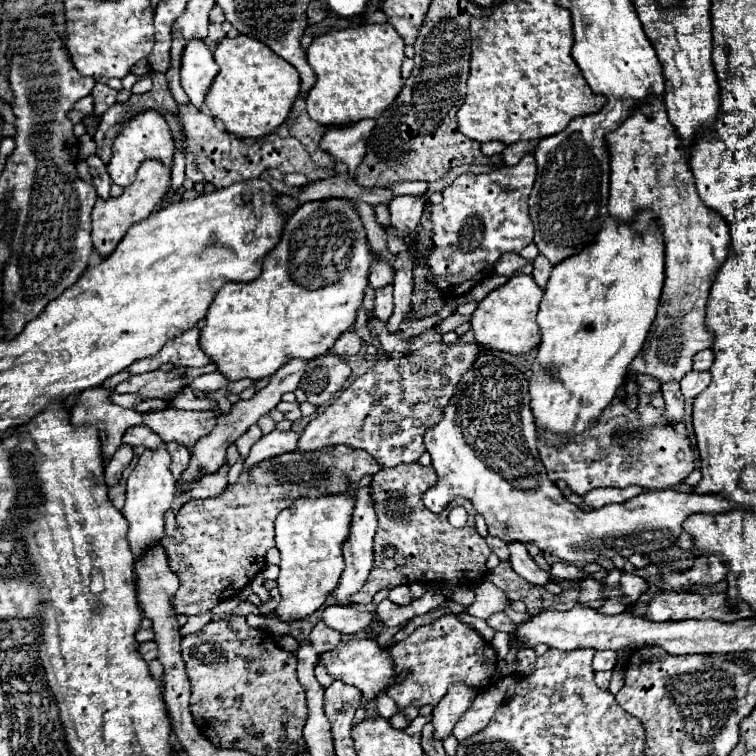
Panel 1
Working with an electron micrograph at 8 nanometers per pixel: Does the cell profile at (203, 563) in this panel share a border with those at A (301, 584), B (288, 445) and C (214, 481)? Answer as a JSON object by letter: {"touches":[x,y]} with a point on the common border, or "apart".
{"A":{"touches":[318,497]},"B":{"touches":[269,457]},"C":{"touches":[211,497]}}

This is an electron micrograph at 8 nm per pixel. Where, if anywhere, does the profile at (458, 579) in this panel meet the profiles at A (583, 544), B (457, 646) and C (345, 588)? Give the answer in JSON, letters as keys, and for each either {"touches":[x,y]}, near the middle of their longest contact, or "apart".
{"A":{"touches":[450,503]},"B":"apart","C":{"touches":[372,544]}}

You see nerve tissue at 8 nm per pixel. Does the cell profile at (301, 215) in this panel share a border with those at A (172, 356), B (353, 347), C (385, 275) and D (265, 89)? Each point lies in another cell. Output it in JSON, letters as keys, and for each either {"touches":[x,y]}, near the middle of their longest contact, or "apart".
{"A":{"touches":[202,348]},"B":{"touches":[339,337]},"C":{"touches":[369,268]},"D":"apart"}

